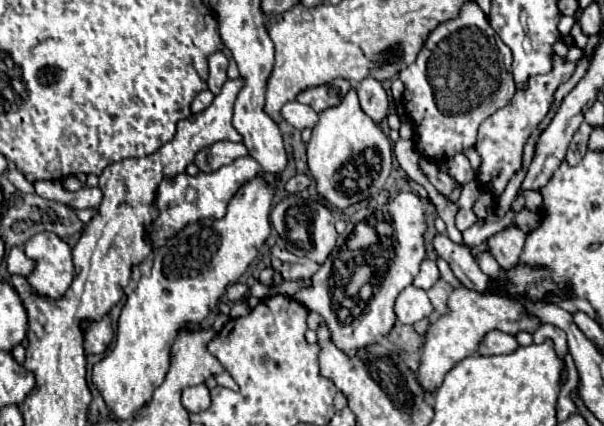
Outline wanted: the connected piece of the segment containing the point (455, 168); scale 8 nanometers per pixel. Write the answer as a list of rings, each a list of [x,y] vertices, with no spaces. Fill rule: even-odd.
[[[455,154],[453,158],[447,160],[447,174],[451,174],[459,184],[467,184],[471,180],[475,180],[475,174],[471,170],[471,164],[467,160],[467,156],[463,154]]]

